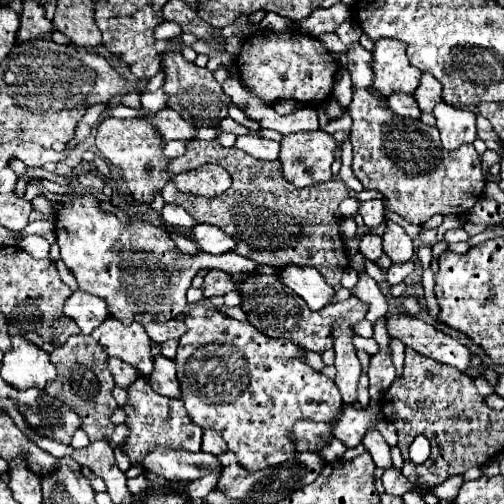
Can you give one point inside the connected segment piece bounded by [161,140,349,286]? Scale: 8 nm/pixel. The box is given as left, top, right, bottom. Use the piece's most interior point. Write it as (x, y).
(273, 222)

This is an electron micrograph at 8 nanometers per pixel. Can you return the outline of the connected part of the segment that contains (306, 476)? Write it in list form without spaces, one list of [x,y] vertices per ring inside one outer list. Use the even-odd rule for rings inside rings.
[[[225,452],[225,454],[217,456],[217,459],[225,467],[221,474],[221,480],[217,484],[217,490],[227,490],[227,494],[231,498],[249,496],[249,502],[279,502],[279,500],[287,498],[291,492],[309,484],[323,468],[323,462],[319,460],[319,456],[315,456],[315,452],[305,452],[305,454],[301,452],[295,460],[287,460],[287,464],[279,464],[275,468],[267,468],[263,472],[253,472],[253,474],[245,474],[239,468],[235,454],[231,454],[231,452]]]

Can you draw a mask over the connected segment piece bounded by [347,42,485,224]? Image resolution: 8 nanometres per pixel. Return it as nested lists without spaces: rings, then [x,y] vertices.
[[[355,42],[347,48],[347,58],[347,68],[355,86],[349,106],[353,118],[353,172],[363,186],[383,192],[389,208],[411,224],[425,224],[435,214],[463,214],[471,210],[485,188],[479,154],[473,144],[449,152],[439,144],[435,126],[427,126],[415,118],[395,116],[395,112],[387,108],[385,96],[371,86],[371,52]]]

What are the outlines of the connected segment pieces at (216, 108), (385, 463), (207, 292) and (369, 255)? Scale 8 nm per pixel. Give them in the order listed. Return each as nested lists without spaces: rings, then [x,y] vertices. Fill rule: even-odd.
[[[179,50],[161,54],[161,60],[163,60],[161,68],[165,72],[163,90],[169,94],[169,108],[173,108],[187,120],[193,120],[197,128],[217,126],[223,118],[229,116],[231,98],[221,90],[213,72],[209,72],[207,68],[197,68],[193,62],[187,62]]]
[[[371,430],[369,436],[363,440],[363,446],[367,448],[367,452],[373,456],[373,462],[377,464],[377,468],[391,468],[391,454],[389,454],[389,446],[383,440],[383,436],[377,430]]]
[[[209,270],[209,274],[205,276],[203,282],[203,298],[211,298],[211,296],[223,296],[227,292],[231,292],[235,286],[231,282],[231,276],[227,272],[221,270]]]
[[[375,232],[363,236],[363,240],[361,240],[361,244],[359,244],[359,252],[361,252],[367,260],[377,262],[377,258],[383,254],[383,248],[381,248],[381,236],[375,234]]]

